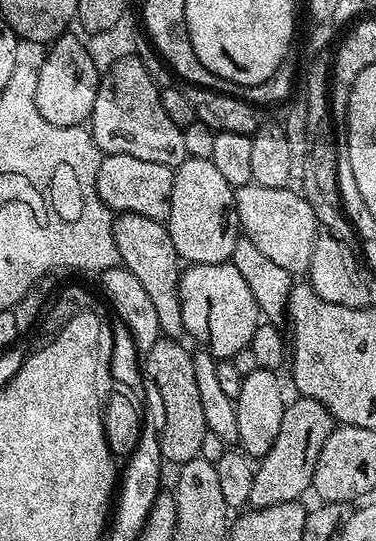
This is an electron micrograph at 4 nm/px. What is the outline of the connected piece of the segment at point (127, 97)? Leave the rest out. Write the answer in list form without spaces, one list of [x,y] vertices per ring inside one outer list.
[[[134,57],[123,58],[100,75],[95,92],[95,108],[87,129],[102,155],[118,154],[151,160],[151,164],[176,167],[187,157],[183,148],[183,129],[167,116],[161,103],[161,90],[147,76],[147,68]]]

